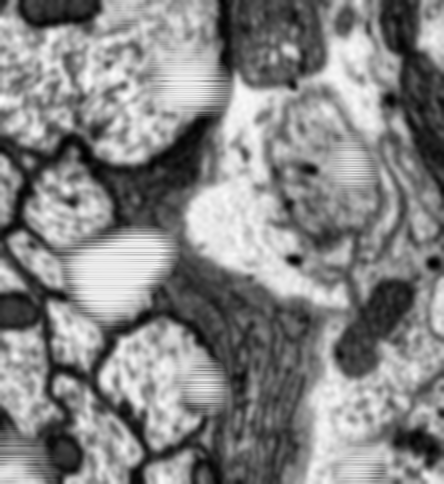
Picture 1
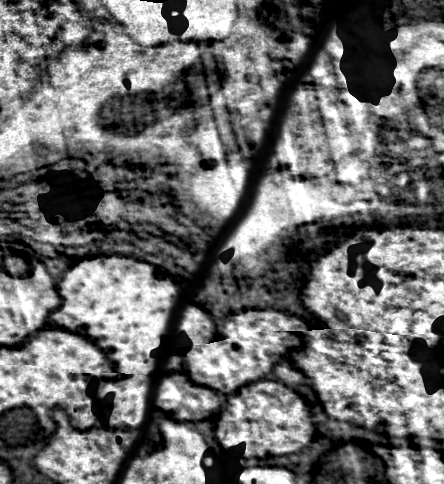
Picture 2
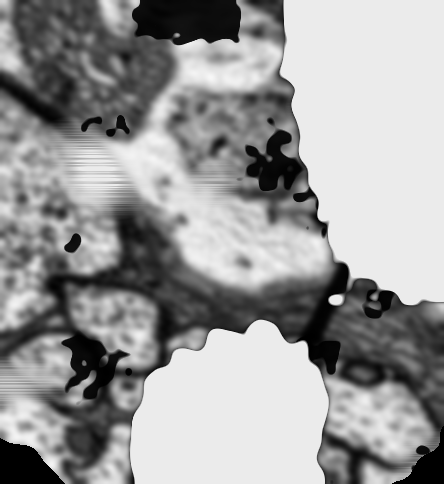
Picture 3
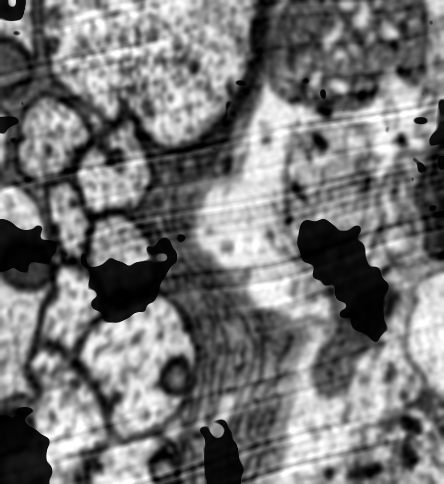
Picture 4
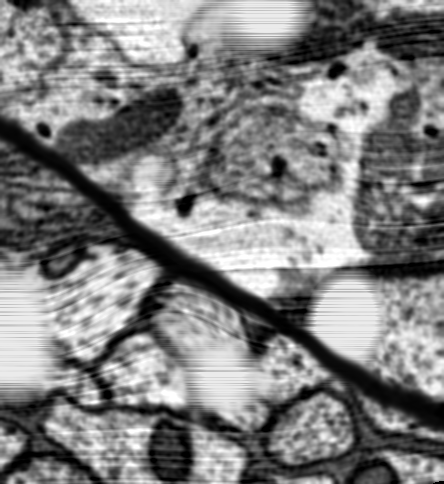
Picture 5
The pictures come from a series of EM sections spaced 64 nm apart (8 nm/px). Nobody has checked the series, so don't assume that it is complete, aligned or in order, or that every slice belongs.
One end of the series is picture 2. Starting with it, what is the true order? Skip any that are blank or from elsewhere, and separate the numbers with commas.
2, 4, 1, 5, 3

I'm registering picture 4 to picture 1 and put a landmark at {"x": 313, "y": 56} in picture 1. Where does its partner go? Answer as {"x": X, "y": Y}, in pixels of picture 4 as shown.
{"x": 361, "y": 100}

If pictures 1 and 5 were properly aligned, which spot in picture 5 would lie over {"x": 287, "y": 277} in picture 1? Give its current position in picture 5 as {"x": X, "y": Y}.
{"x": 158, "y": 215}

